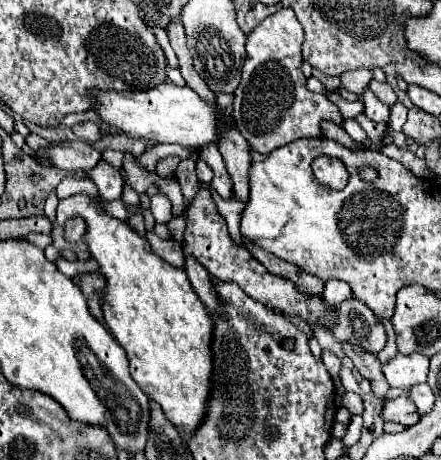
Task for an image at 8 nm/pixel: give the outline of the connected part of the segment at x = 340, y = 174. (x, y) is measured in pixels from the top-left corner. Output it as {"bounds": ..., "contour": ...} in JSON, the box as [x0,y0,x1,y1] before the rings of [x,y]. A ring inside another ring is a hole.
{"bounds":[316,156,350,190],"contour":[[[318,156],[316,158],[316,178],[324,186],[330,186],[334,190],[342,190],[348,184],[350,174],[348,174],[346,166],[342,164],[342,160],[330,158],[330,156]]]}

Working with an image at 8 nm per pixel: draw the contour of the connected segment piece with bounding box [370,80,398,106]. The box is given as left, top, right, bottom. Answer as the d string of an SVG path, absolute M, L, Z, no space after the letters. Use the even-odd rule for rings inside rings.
M372 80L372 82L370 82L370 90L372 90L372 92L376 94L376 98L378 98L380 102L384 102L386 106L392 106L392 104L398 102L394 90L392 90L386 82L376 82L376 80Z

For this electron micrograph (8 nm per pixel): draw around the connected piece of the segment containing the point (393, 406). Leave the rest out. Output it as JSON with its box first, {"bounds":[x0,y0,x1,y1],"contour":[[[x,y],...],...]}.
{"bounds":[380,396,420,426],"contour":[[[398,396],[394,400],[386,400],[380,414],[382,422],[396,422],[402,426],[414,426],[420,420],[418,410],[414,408],[414,402],[410,396]]]}

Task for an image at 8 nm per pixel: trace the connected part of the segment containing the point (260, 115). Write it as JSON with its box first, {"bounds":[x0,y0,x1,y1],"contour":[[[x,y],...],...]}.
{"bounds":[232,8,344,156],"contour":[[[280,8],[278,18],[264,18],[264,22],[246,38],[246,62],[242,66],[240,86],[234,92],[232,122],[234,122],[234,128],[238,128],[238,132],[246,138],[250,148],[264,154],[264,156],[270,154],[272,150],[286,146],[298,138],[304,138],[304,136],[306,138],[320,138],[322,136],[320,124],[324,120],[330,120],[336,126],[342,126],[342,122],[344,122],[340,116],[340,110],[334,102],[330,102],[324,94],[314,94],[306,88],[306,78],[300,70],[302,42],[304,42],[302,26],[290,8]]]}

